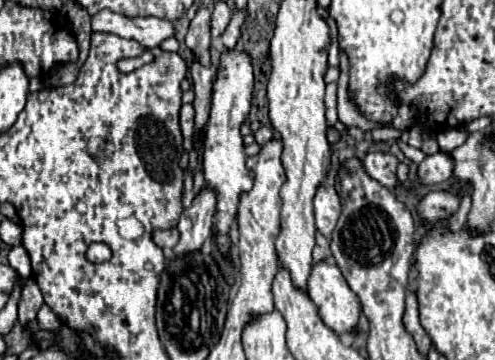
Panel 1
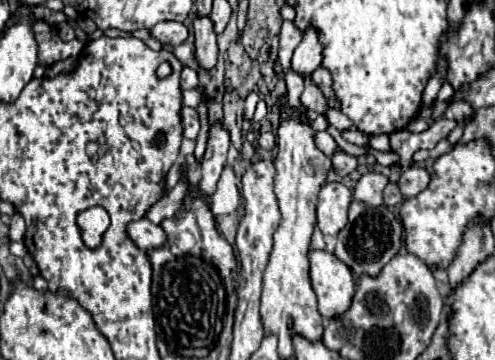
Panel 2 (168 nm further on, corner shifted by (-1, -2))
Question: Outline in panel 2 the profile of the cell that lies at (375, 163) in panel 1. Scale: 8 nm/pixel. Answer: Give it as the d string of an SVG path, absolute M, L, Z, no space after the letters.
M366 172L354 188L354 198L366 206L382 206L382 190L386 184L386 176L378 172Z

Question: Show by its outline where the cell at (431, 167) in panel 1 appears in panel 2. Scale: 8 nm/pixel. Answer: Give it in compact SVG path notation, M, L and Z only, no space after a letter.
M414 164L400 174L398 188L404 198L410 198L410 196L416 196L418 192L422 192L428 186L428 182L430 182L430 172L426 168Z

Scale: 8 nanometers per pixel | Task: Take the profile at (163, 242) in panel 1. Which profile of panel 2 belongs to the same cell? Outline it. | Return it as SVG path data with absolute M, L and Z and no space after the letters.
M148 218L142 220L132 220L128 224L128 236L130 240L134 240L134 244L142 250L152 250L152 248L160 248L166 244L166 234L160 226L152 224Z

